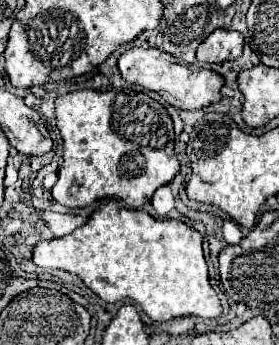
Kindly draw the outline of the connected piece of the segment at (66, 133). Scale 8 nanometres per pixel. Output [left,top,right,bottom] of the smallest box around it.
[51,89,179,209]

